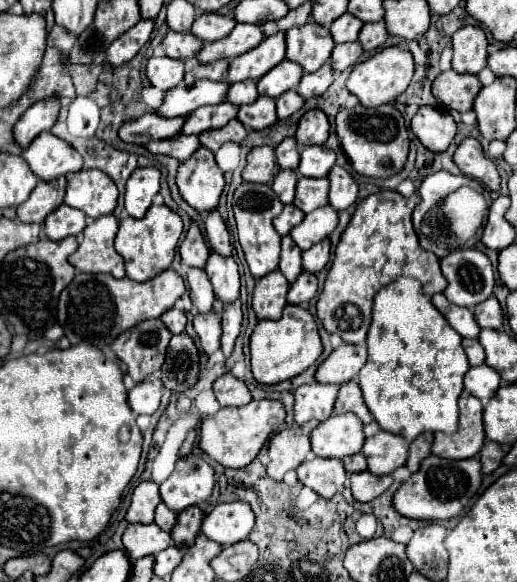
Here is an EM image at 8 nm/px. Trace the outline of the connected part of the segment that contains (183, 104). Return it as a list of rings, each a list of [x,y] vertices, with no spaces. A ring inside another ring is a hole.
[[[200,80],[200,82],[194,82],[194,86],[178,84],[176,88],[166,92],[164,104],[156,112],[160,112],[166,118],[188,116],[190,112],[194,112],[200,106],[224,102],[228,88],[230,88],[230,82],[226,82],[226,80],[220,80],[220,82]]]

